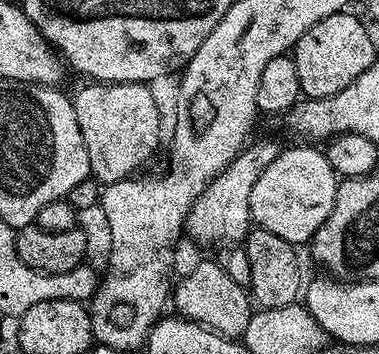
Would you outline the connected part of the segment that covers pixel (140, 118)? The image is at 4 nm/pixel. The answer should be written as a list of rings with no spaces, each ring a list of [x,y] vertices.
[[[88,83],[85,89],[74,93],[74,104],[78,115],[78,127],[86,143],[87,158],[92,168],[91,176],[101,186],[113,185],[115,181],[133,176],[132,168],[147,153],[152,153],[160,145],[160,109],[156,97],[144,83]]]

